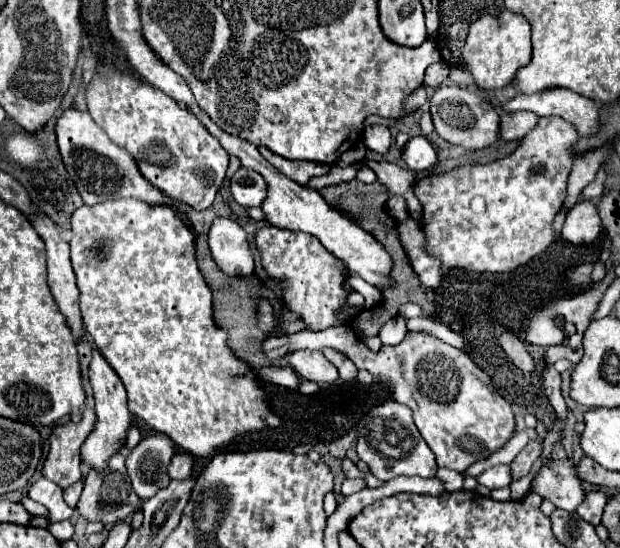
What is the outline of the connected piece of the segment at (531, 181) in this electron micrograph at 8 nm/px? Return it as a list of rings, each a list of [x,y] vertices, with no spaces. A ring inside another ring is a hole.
[[[541,117],[539,125],[521,141],[515,153],[487,165],[465,165],[443,175],[423,177],[415,185],[415,195],[423,205],[423,233],[429,253],[441,259],[443,269],[467,269],[479,273],[505,273],[525,265],[535,255],[543,253],[553,241],[553,219],[565,201],[567,179],[573,167],[573,145],[579,135],[573,123],[561,117]],[[481,197],[481,209],[473,207],[473,199]]]

